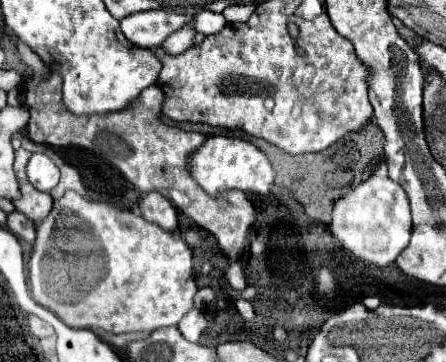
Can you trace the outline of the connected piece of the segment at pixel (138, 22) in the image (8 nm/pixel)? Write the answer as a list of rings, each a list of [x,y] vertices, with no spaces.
[[[146,10],[130,14],[122,20],[124,36],[142,48],[160,46],[172,32],[180,30],[186,24],[186,16],[164,12],[164,10]]]

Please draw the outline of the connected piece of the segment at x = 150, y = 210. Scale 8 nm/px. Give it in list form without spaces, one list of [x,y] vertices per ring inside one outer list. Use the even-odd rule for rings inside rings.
[[[150,192],[140,200],[140,212],[146,220],[158,224],[160,228],[174,232],[178,230],[178,216],[176,208],[158,192]]]

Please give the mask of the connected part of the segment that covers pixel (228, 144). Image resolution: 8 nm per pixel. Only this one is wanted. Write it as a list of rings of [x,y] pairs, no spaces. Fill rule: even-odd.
[[[210,136],[190,158],[190,170],[196,182],[202,188],[206,188],[208,194],[218,194],[222,190],[232,190],[232,188],[238,188],[242,192],[268,194],[274,184],[272,164],[266,158],[266,154],[252,142],[230,136]]]

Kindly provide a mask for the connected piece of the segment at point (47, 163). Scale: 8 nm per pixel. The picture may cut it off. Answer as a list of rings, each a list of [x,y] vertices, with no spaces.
[[[32,154],[26,172],[30,184],[40,192],[50,192],[60,180],[60,170],[46,154]]]

